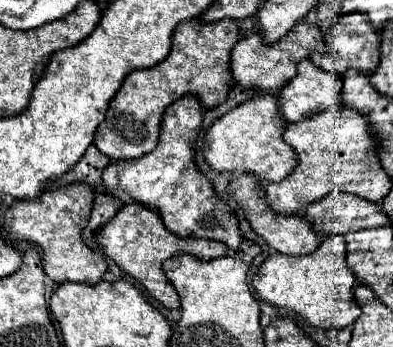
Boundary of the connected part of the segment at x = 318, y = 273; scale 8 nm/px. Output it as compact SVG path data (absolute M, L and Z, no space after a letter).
M327 235L321 245L309 255L271 255L255 273L253 287L261 299L271 305L291 309L299 319L313 327L343 329L361 315L359 305L353 299L355 275L347 267L345 237Z

